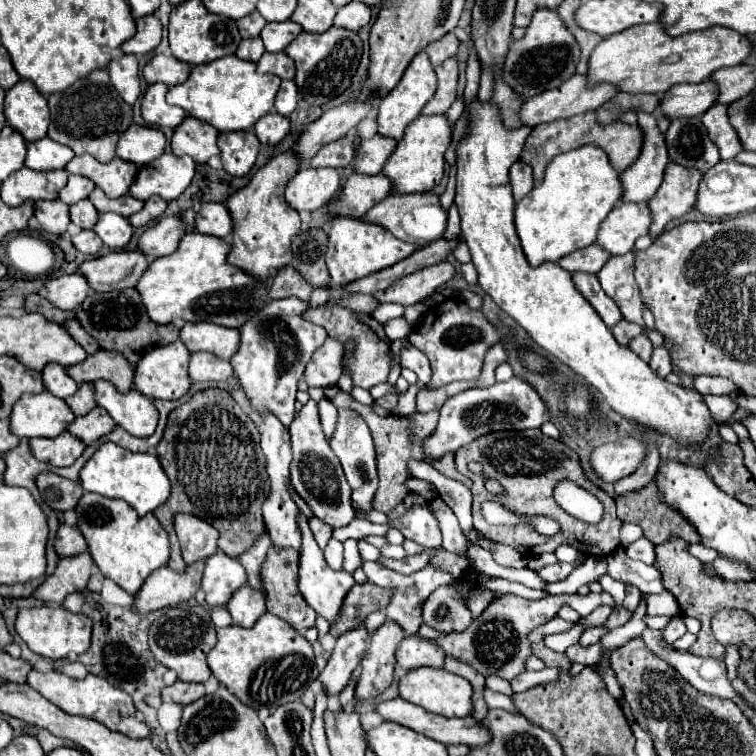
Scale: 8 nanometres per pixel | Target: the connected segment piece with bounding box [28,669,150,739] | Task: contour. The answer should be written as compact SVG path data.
M32 669L28 673L28 685L32 689L36 689L40 695L44 695L50 703L58 705L62 711L70 713L70 715L80 715L80 717L88 717L88 719L96 719L100 723L104 723L108 729L124 733L132 739L144 739L150 735L150 729L138 719L136 709L132 699L122 691L112 687L104 677L100 675L86 675L84 679L72 679L66 677L60 671L38 671Z

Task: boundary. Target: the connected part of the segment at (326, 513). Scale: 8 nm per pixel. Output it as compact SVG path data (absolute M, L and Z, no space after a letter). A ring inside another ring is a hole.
M310 399L302 407L298 417L292 421L290 437L292 437L292 451L294 451L294 459L290 465L294 491L310 505L316 519L324 521L332 529L346 527L356 517L350 503L350 489L344 471L340 469L340 461L336 461L336 455L332 453L330 445L324 439L318 419L318 403L314 400Z

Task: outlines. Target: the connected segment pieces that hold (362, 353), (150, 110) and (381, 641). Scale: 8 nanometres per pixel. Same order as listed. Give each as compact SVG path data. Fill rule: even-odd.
M322 305L316 309L308 309L308 313L304 313L304 319L322 325L330 337L334 337L344 346L347 340L352 338L356 349L354 353L347 354L344 349L343 354L343 369L348 366L351 374L353 384L362 387L362 389L372 389L378 383L384 383L388 379L390 373L390 341L384 333L384 327L372 319L370 315L360 315L360 313L348 313L348 309L340 309L338 305Z
M154 83L146 89L144 97L142 97L142 117L148 125L154 127L178 127L186 113L180 107L172 107L164 101L168 87L164 83Z
M384 621L370 635L368 651L362 661L360 679L356 685L356 697L376 697L390 685L392 671L396 665L394 651L396 645L404 639L404 635L404 629L394 621Z

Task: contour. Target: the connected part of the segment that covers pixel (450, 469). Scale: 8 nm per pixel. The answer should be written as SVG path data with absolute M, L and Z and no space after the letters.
M448 455L448 457L432 463L432 465L434 465L434 469L438 469L438 471L444 473L444 475L448 475L448 477L452 477L452 479L456 479L456 481L462 481L462 483L468 485L468 487L472 485L472 481L470 481L468 477L464 477L464 475L460 475L460 473L456 471L456 467L454 467L454 455Z

